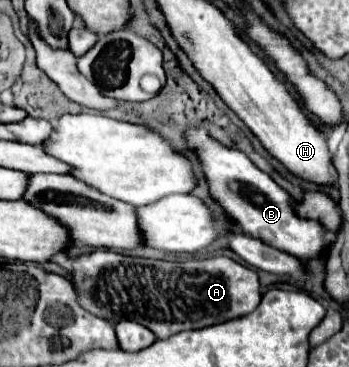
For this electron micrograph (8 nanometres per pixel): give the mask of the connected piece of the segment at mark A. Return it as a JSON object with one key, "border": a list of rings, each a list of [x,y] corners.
{"border":[[[96,249],[88,255],[68,257],[68,263],[72,265],[72,285],[86,311],[100,315],[114,325],[122,317],[132,319],[148,327],[158,339],[168,339],[178,331],[202,329],[238,319],[254,311],[260,303],[258,273],[230,257],[174,263]]]}

